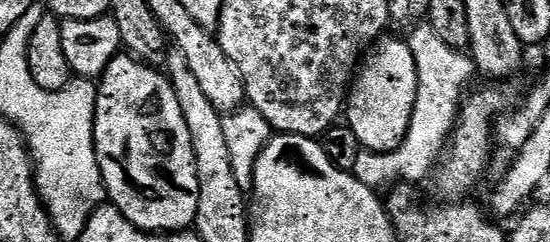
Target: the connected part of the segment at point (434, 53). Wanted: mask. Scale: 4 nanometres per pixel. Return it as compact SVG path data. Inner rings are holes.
M416 26L410 32L412 35L409 35L413 61L417 65L417 101L413 105L413 117L409 121L407 136L401 141L401 145L397 145L397 149L392 151L359 154L353 168L353 174L366 187L372 189L380 189L379 187L383 186L386 188L387 179L395 178L419 185L427 174L427 178L432 174L437 160L448 146L451 132L455 130L461 104L465 99L463 90L466 89L467 82L477 75L475 62L472 61L470 54L464 53L460 48L445 45L445 41L441 41L441 37L433 33L431 26L419 26Z

